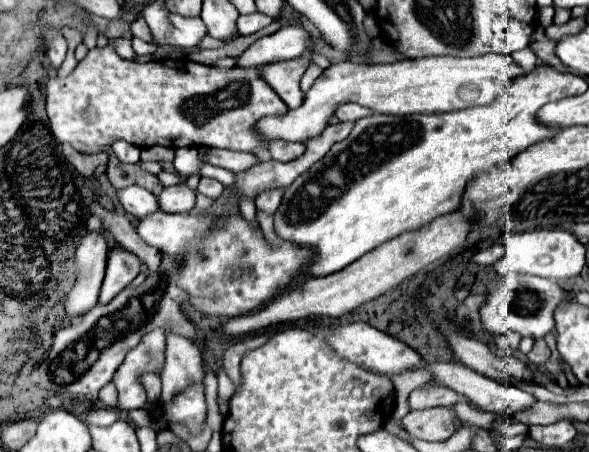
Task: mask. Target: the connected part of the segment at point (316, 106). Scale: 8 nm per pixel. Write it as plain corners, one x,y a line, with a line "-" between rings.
485,54
477,58
453,58
453,56
427,56
417,60
399,60
391,64
331,64
305,94
305,102
297,110
289,110
285,116
267,116
257,124
265,142
275,138
305,142
317,136
333,116
337,104
357,102
371,108
377,114
431,114
453,112
473,106
495,102
509,84
525,76
527,72
507,54

